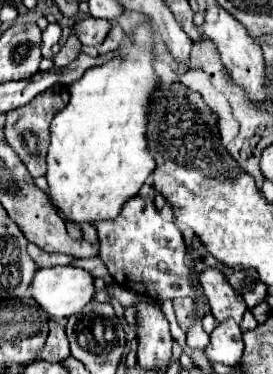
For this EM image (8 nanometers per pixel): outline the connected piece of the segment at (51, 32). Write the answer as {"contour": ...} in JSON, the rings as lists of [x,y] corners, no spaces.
{"contour":[[[56,22],[48,24],[48,28],[42,32],[41,52],[44,58],[50,58],[50,60],[54,58],[50,48],[52,48],[54,44],[58,44],[60,36],[62,36],[62,30],[60,30],[60,26],[58,26]]]}

